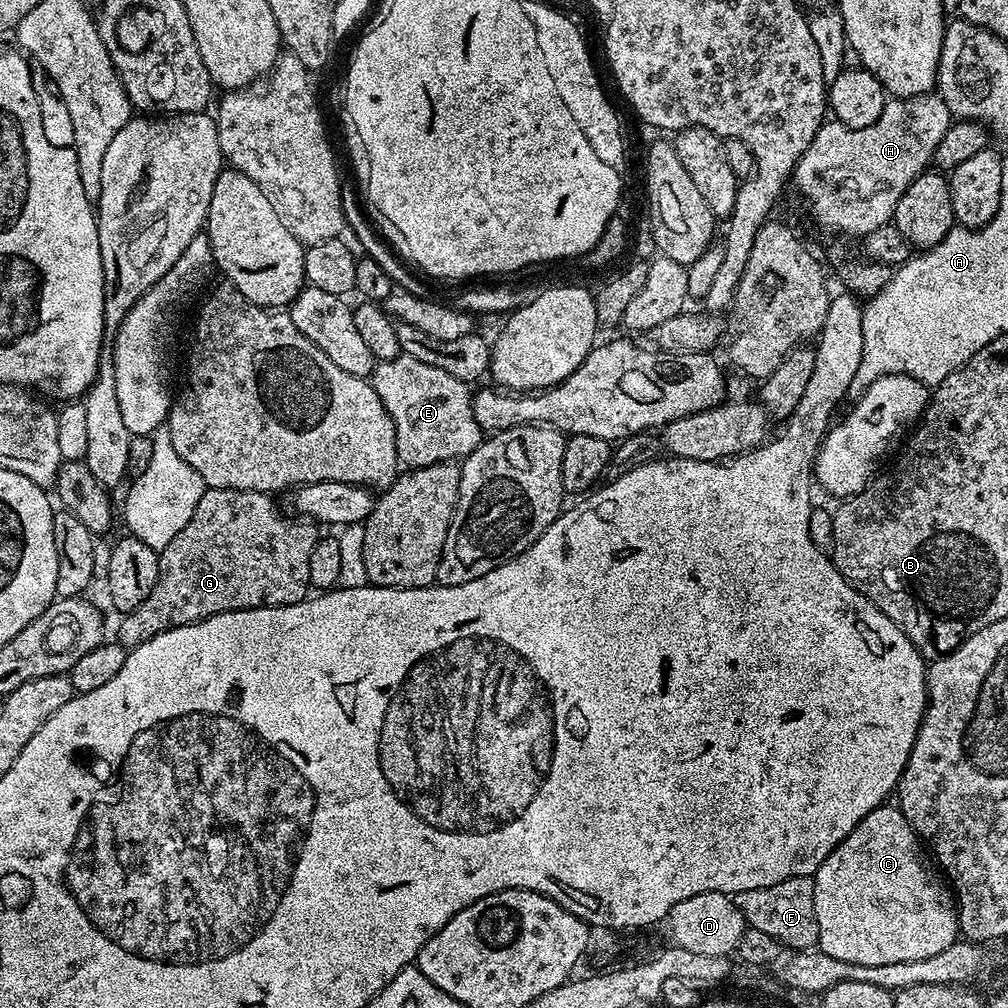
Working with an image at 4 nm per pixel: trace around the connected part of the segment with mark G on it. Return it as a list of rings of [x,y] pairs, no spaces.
[[[205,487],[202,498],[198,498],[198,507],[194,509],[194,518],[170,542],[170,546],[159,549],[160,569],[158,570],[158,582],[154,582],[154,590],[150,590],[150,598],[142,602],[132,612],[123,613],[119,617],[120,629],[117,630],[115,639],[131,650],[142,642],[154,638],[171,628],[195,624],[197,620],[209,620],[211,616],[217,616],[223,612],[241,612],[247,608],[281,608],[283,604],[297,604],[310,596],[310,550],[314,550],[318,539],[317,525],[307,518],[297,518],[295,515],[283,516],[280,508],[275,504],[273,497],[267,492],[251,492],[250,490],[234,490],[233,488],[209,488]]]

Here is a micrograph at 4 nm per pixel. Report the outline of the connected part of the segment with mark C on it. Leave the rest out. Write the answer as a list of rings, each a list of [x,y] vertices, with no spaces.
[[[881,806],[870,810],[870,814],[866,814],[866,818],[862,818],[862,822],[858,822],[858,826],[854,826],[854,830],[850,830],[848,837],[825,858],[822,866],[818,866],[816,875],[812,877],[814,918],[818,918],[818,938],[820,939],[819,951],[830,954],[830,958],[842,958],[842,962],[854,962],[858,966],[886,966],[886,962],[910,962],[918,958],[931,958],[933,954],[946,950],[946,946],[956,943],[960,930],[960,921],[956,915],[956,901],[949,885],[945,883],[941,873],[934,867],[925,845],[917,836],[916,831],[912,829],[909,820],[900,813],[899,807],[888,807]]]

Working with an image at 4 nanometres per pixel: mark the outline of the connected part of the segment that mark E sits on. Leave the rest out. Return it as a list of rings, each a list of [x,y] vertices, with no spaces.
[[[402,354],[393,360],[379,361],[372,371],[370,383],[374,386],[378,398],[382,398],[382,406],[386,406],[394,422],[396,459],[405,469],[460,462],[479,446],[482,429],[474,418],[473,389],[463,380],[454,378],[454,374],[446,374],[446,370],[438,370],[438,366],[429,366],[426,362],[418,362],[418,358]]]

